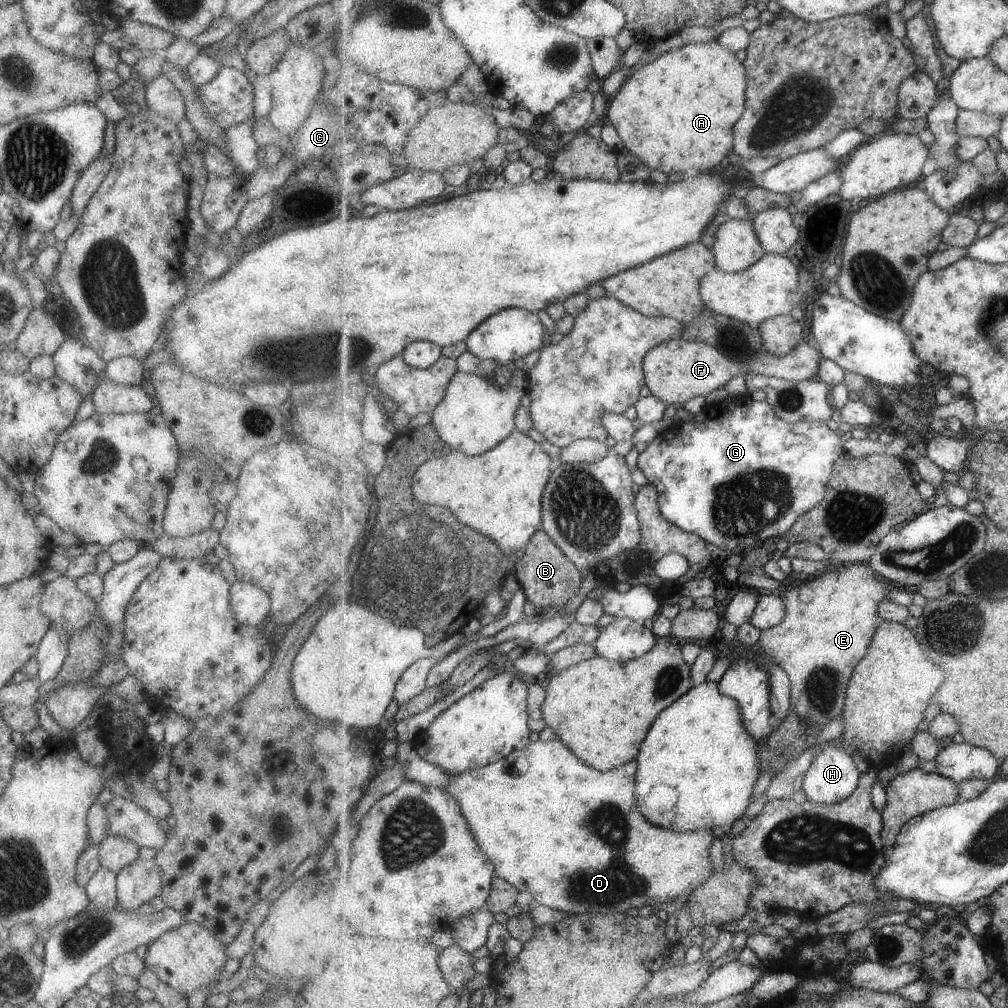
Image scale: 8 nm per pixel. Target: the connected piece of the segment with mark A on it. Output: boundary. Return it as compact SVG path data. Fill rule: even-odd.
M718 40L708 43L689 43L680 49L667 51L651 63L635 67L624 80L617 93L608 98L607 116L605 121L611 122L617 128L626 147L638 156L651 170L660 170L665 174L690 175L707 172L707 170L720 170L727 162L728 154L735 148L735 125L742 119L747 104L747 70L745 65L737 59L735 53Z

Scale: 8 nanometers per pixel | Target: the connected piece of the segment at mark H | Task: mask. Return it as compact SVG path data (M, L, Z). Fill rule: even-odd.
M822 746L805 774L804 790L813 804L839 804L859 788L863 772L843 746Z

